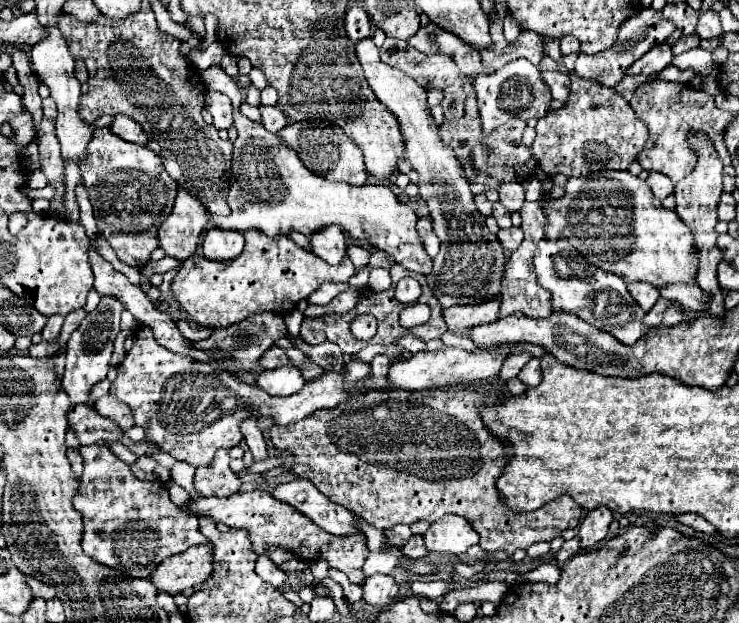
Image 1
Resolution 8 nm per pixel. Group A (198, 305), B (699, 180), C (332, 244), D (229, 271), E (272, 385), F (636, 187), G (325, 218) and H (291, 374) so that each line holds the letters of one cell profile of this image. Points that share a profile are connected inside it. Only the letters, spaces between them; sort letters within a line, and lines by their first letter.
A D
B
C
E H
F
G

